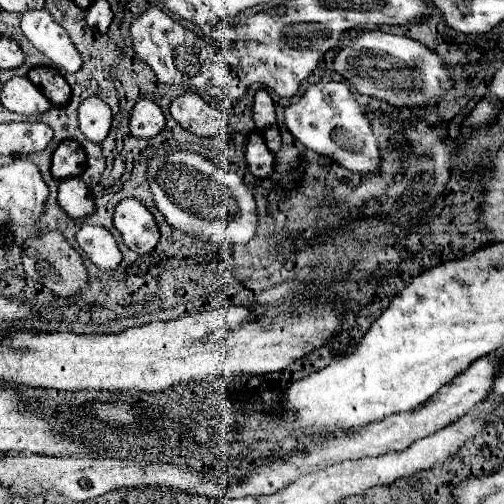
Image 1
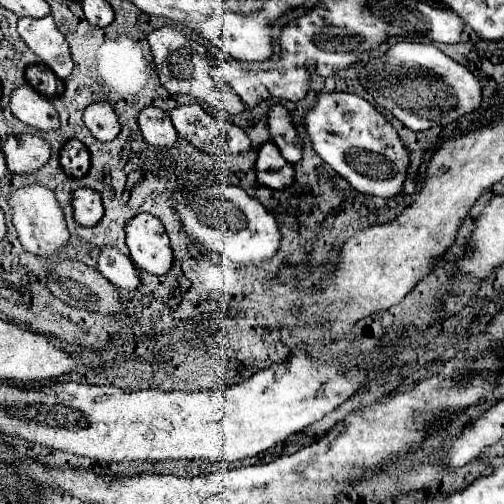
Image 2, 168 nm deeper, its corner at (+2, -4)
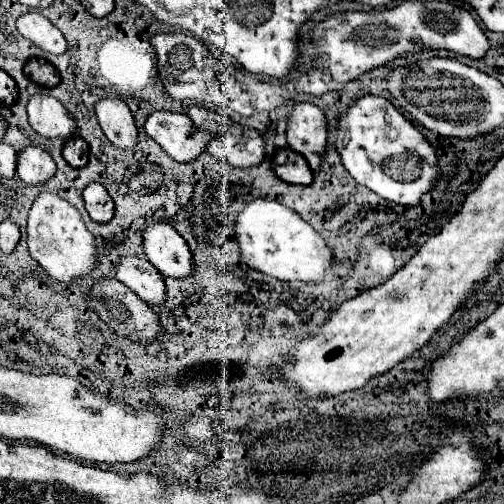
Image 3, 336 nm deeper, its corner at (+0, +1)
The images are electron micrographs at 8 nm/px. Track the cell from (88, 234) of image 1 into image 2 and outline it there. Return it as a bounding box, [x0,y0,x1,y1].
[98,246,140,290]

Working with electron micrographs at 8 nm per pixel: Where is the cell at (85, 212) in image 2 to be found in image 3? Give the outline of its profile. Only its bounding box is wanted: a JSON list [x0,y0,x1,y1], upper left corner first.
[84,183,114,223]

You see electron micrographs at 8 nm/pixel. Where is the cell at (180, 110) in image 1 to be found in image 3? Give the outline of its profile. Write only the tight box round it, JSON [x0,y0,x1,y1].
[188,107,266,169]

